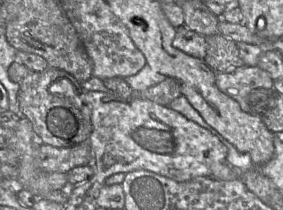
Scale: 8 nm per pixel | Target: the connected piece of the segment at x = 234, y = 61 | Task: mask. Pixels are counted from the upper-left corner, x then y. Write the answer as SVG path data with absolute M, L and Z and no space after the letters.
M220 34L206 37L206 54L204 61L215 72L225 72L244 65L237 43Z

